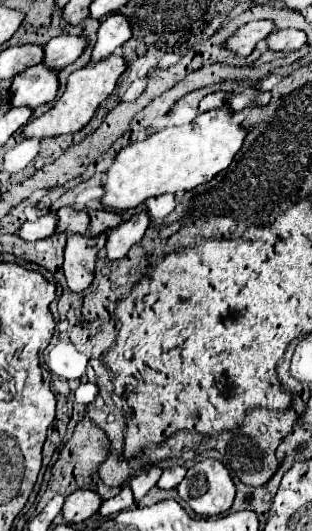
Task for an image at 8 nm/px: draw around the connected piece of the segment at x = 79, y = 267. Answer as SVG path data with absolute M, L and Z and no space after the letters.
M67 237L65 255L63 255L63 273L67 285L73 293L81 293L93 281L95 257L105 243L105 237Z

